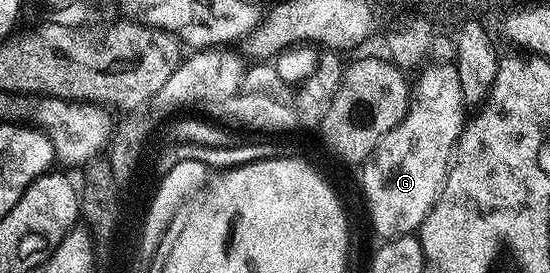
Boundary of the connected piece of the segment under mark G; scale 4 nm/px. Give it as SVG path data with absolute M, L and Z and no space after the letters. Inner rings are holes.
M453 63L429 64L418 74L418 81L413 81L410 94L410 108L406 117L399 122L376 146L370 159L361 165L362 196L366 199L366 208L370 211L370 224L374 232L383 241L394 240L398 236L409 236L421 229L424 218L434 209L438 195L446 185L446 173L450 170L454 145L462 133L462 107L464 101L460 94L460 74Z

